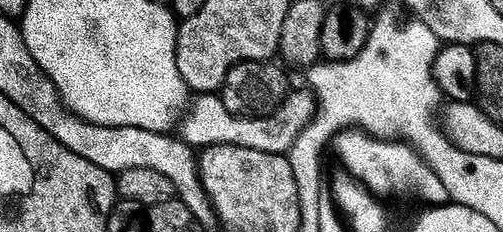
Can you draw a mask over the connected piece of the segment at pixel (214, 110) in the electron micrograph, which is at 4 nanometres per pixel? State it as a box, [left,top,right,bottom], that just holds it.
[178,88,317,155]

